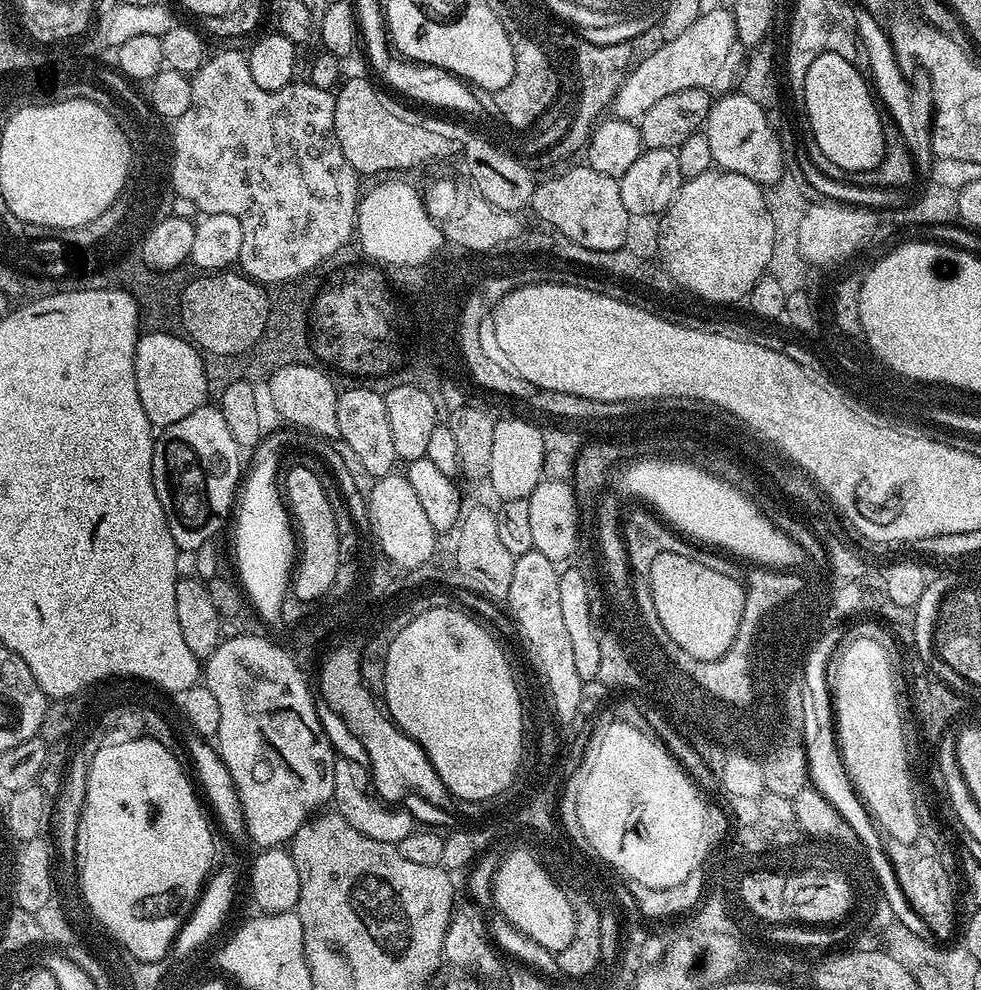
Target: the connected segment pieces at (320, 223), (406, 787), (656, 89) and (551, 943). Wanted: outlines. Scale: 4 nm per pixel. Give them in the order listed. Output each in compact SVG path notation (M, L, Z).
M220 52L217 56L209 55L204 65L191 77L190 110L178 118L178 147L176 161L176 183L185 199L194 202L200 214L232 214L242 224L242 248L239 257L239 267L244 276L257 285L283 284L295 282L301 276L307 276L321 267L348 239L352 240L356 231L357 205L362 197L360 190L361 177L346 162L346 154L342 154L342 146L338 146L338 138L334 130L335 95L327 88L319 88L311 82L287 84L282 90L262 90L258 82L250 74L247 55L241 52Z
M340 648L340 652L336 652L328 664L320 660L318 672L318 695L346 722L350 733L362 742L368 755L370 784L381 801L400 802L407 795L417 795L436 807L447 810L457 807L458 801L444 785L442 778L438 778L438 770L434 770L419 742L407 736L387 712L378 710L374 698L370 698L370 690L366 690L366 682L362 682L362 666L356 668L356 648Z
M727 7L711 8L710 11L703 12L697 21L691 23L678 38L655 45L654 54L650 54L650 58L646 58L646 62L642 62L635 68L618 90L616 97L612 99L611 115L617 120L636 122L639 121L642 114L646 114L646 110L650 110L650 106L654 106L654 102L659 102L662 98L675 94L678 90L711 89L713 87L712 83L719 78L720 71L727 66L728 59L732 56L732 47L737 47L737 44L734 18Z
M511 856L508 864L499 866L497 870L500 881L495 893L499 894L500 902L494 906L495 911L504 915L513 924L509 925L519 935L528 937L537 949L545 948L550 954L566 950L566 945L574 938L573 911L565 903L564 896L549 884L548 877L532 860L525 860L522 856Z

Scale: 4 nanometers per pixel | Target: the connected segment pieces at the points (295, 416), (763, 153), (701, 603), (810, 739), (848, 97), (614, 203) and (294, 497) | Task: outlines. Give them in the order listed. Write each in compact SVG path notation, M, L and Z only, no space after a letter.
M312 364L282 366L271 373L268 396L285 425L321 438L336 438L340 434L336 401L338 388L332 385L333 377L325 372Z
M746 91L732 92L729 96L713 99L712 109L706 121L706 131L710 138L710 152L713 165L719 166L725 172L737 172L750 178L755 184L771 186L779 183L785 176L784 148L780 145L778 132L770 128L766 122L766 114L753 99L748 98Z
M676 553L658 554L650 569L650 588L653 591L650 608L658 614L670 638L674 638L674 642L682 646L686 654L699 660L716 660L726 654L726 650L730 650L736 640L736 629L740 625L740 591L734 590L737 582L737 577L728 576L720 572L719 568L702 566L693 558L682 557Z
M828 722L828 728L815 729L814 734L809 735L804 743L807 754L807 766L809 783L817 792L837 810L839 816L854 830L857 841L866 848L867 855L870 857L870 869L875 885L880 889L879 893L884 896L890 904L896 917L913 934L922 938L929 939L931 932L925 922L918 918L918 914L910 906L909 900L902 894L898 886L897 875L894 874L892 864L888 863L884 852L881 850L881 840L878 831L868 815L863 801L857 795L856 790L848 777L848 771L845 769L844 762L839 753L839 743L835 733L835 722Z
M827 50L814 58L805 78L802 112L808 115L811 139L818 142L819 149L831 162L848 172L872 171L882 162L884 154L882 112L865 73L861 72L842 53Z
M578 166L571 175L567 174L562 180L548 184L547 187L535 193L530 200L530 208L533 213L543 213L548 220L555 221L560 228L564 228L568 235L576 237L580 243L589 244L594 250L609 252L624 246L629 214L626 206L622 206L620 182L615 176L607 176L587 166Z
M292 468L282 476L282 496L298 537L298 559L290 581L290 592L295 599L301 596L320 596L328 584L332 584L332 572L336 572L338 552L338 526L334 526L334 506L330 506L329 489L320 481L312 468Z

